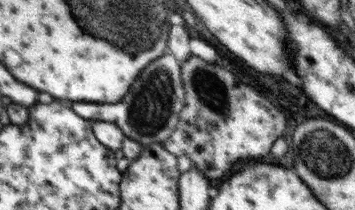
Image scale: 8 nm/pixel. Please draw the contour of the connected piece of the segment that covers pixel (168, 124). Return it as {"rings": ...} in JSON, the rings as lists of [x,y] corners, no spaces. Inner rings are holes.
{"rings":[[[163,55],[145,67],[145,71],[141,71],[141,75],[137,77],[137,81],[133,83],[131,91],[123,97],[123,101],[109,105],[109,103],[71,103],[73,111],[83,117],[85,120],[91,121],[105,121],[109,123],[116,123],[119,129],[126,135],[127,138],[138,141],[141,145],[150,143],[164,142],[172,135],[173,129],[177,127],[179,122],[179,113],[185,106],[185,90],[184,83],[180,74],[179,62],[173,55]]]}

